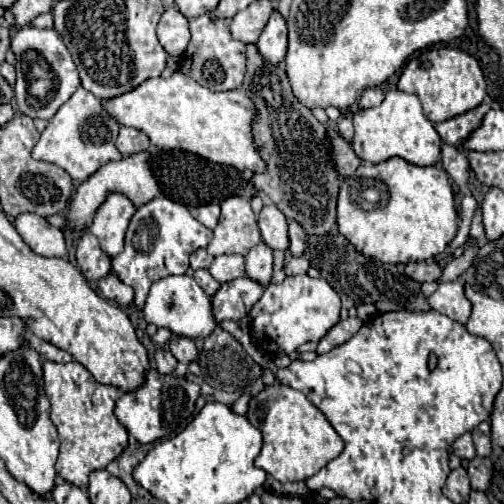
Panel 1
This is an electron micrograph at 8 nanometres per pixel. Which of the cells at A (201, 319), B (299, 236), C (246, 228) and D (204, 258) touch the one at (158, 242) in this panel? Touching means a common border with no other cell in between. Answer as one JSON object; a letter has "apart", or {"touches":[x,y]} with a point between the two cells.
{"A":{"touches":[155,282]},"B":"apart","C":{"touches":[210,239]},"D":{"touches":[192,253]}}

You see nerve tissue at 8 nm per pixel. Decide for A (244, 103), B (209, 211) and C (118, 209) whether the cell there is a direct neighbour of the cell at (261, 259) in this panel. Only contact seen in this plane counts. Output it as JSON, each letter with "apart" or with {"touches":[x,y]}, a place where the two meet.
{"A":"apart","B":"apart","C":"apart"}

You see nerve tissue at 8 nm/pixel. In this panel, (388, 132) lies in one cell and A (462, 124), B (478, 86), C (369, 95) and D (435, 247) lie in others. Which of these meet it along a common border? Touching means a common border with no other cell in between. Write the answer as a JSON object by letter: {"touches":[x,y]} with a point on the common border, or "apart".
{"A":{"touches":[438,133]},"B":{"touches":[420,102]},"C":{"touches":[373,106]},"D":{"touches":[402,158]}}

